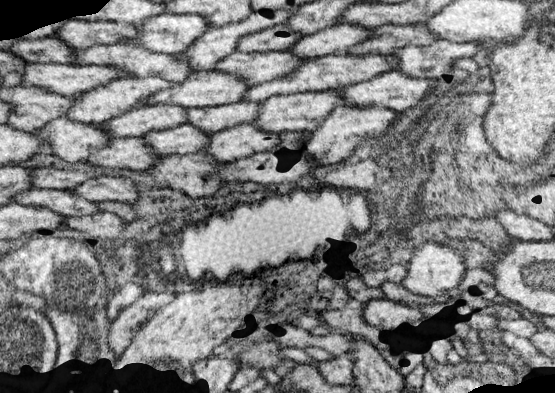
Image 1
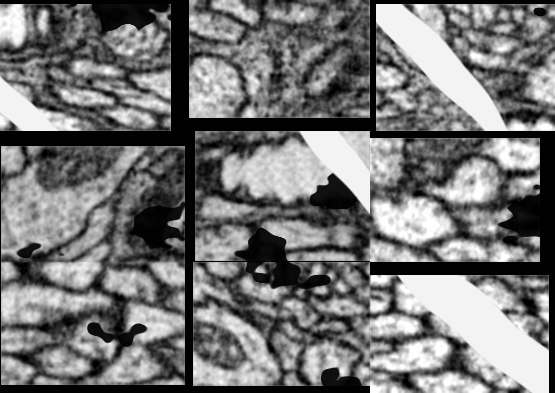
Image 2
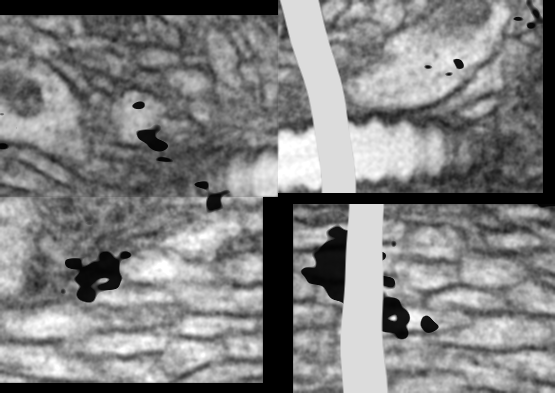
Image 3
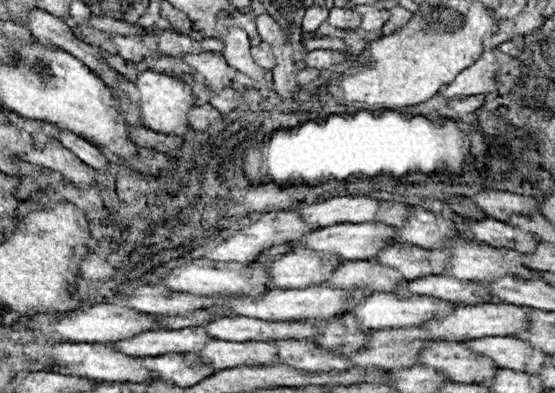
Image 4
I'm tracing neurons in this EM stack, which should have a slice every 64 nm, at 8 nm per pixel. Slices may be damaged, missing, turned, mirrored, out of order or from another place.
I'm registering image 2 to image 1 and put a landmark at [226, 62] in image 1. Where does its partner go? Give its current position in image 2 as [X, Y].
[98, 349]

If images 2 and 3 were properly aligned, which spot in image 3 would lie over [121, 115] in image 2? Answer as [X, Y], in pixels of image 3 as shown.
[532, 259]

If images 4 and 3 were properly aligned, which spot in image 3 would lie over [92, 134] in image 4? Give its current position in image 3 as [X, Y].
[66, 156]

